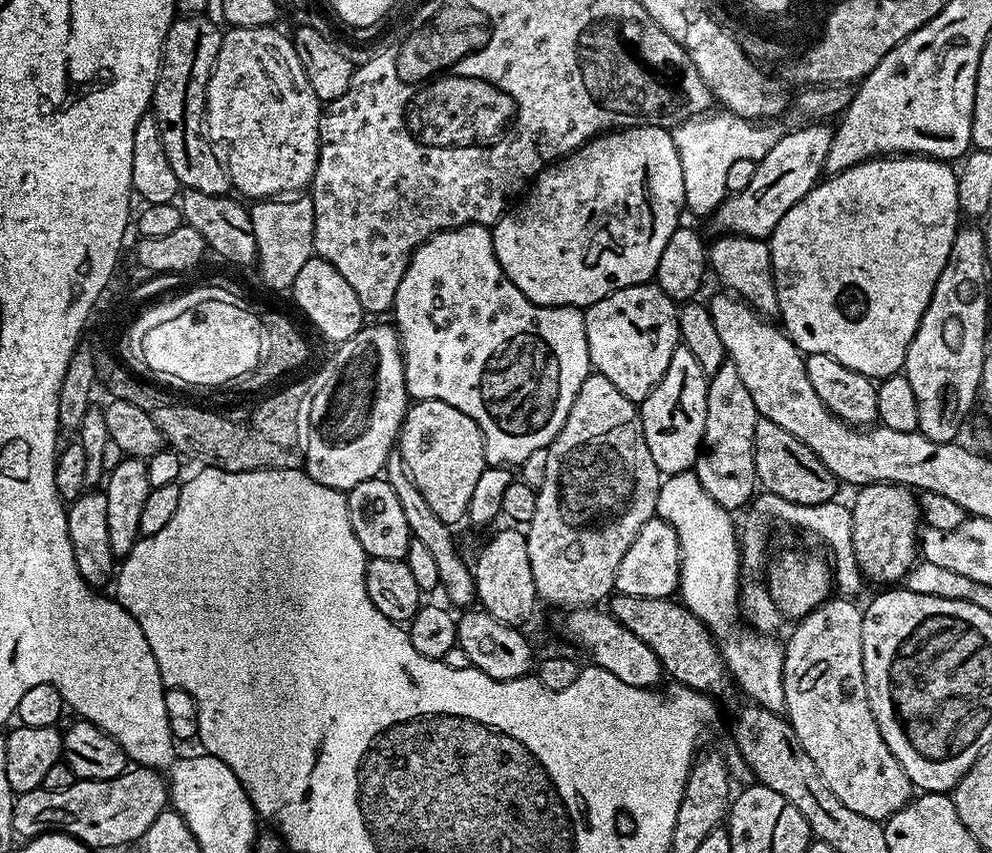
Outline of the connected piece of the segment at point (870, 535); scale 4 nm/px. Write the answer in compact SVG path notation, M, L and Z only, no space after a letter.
M865 484L855 492L856 497L850 500L852 541L861 577L880 584L876 586L895 585L918 563L922 511L917 493L905 484Z

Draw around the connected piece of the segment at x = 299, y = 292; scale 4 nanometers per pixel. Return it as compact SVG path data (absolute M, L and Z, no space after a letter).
M313 254L306 262L306 266L298 270L298 278L294 278L290 295L296 299L297 306L304 311L305 318L326 339L333 340L333 345L344 344L365 327L366 313L362 302L358 302L358 294L354 294L350 282L346 282L346 278L342 278L342 274L338 274L338 270L334 270L334 266L330 266L330 262L326 262L320 256Z

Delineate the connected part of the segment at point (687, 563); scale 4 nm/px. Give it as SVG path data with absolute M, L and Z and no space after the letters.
M695 471L673 472L663 477L658 498L656 499L656 515L661 516L674 530L680 539L680 587L679 599L709 629L724 628L738 612L742 591L742 544L738 539L737 521L732 521L733 513L729 509L718 506L706 490L702 490L702 482L698 482Z

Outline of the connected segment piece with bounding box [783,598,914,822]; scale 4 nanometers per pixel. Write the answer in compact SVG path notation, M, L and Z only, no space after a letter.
M829 598L819 604L808 616L801 616L792 637L784 644L784 706L786 719L791 724L802 750L814 758L814 766L826 778L826 786L838 794L838 798L854 814L866 814L866 818L888 819L898 810L902 810L913 799L914 785L902 770L898 758L886 746L878 730L878 722L870 710L866 678L862 666L862 618L861 605L851 604L851 599Z

